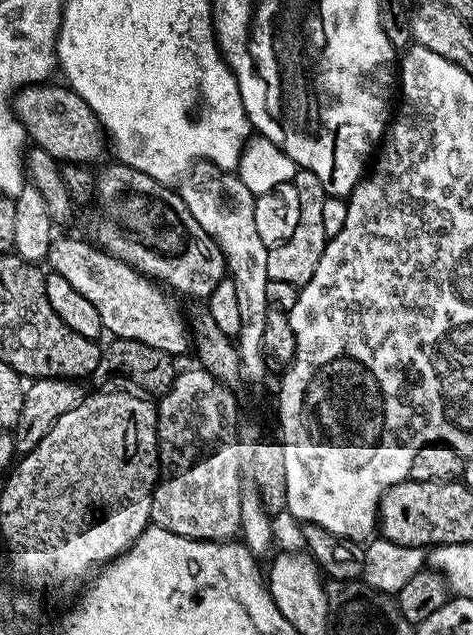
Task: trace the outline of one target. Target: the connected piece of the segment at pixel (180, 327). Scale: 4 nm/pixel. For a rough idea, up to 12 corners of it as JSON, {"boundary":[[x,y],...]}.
{"boundary":[[54,238],[48,270],[95,305],[110,336],[190,350],[180,305],[140,271]]}

